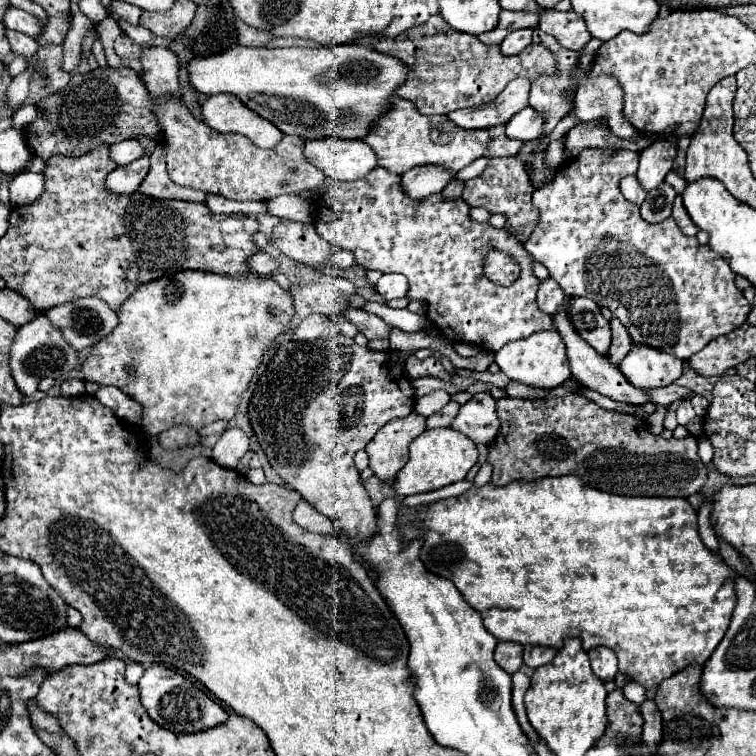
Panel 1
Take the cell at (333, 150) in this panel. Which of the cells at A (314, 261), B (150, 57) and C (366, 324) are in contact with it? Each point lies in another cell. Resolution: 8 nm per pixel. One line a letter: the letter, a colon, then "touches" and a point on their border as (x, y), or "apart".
A: apart
B: touches (311, 162)
C: apart

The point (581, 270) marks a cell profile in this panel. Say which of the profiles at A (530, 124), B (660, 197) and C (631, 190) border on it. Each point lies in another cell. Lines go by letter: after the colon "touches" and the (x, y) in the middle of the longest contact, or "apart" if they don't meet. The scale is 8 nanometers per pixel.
A: apart
B: touches (650, 222)
C: touches (623, 193)

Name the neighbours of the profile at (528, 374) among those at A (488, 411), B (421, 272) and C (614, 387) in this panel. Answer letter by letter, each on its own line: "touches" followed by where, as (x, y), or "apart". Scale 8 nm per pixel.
A: apart
B: touches (522, 338)
C: touches (565, 349)

